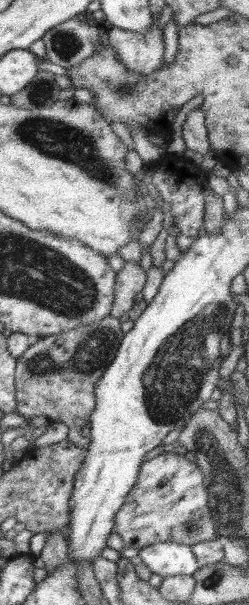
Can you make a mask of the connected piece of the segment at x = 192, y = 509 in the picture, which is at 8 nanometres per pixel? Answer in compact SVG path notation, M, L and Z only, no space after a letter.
M163 453L149 462L143 462L136 486L127 495L128 498L117 514L113 528L121 536L123 548L133 547L139 550L157 542L176 542L193 546L197 542L219 538L217 526L211 519L203 474L197 464L191 463L183 455Z

